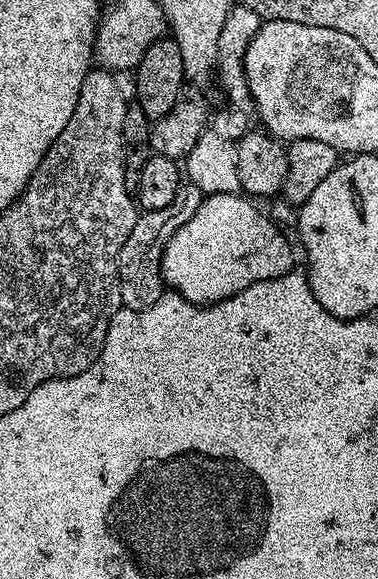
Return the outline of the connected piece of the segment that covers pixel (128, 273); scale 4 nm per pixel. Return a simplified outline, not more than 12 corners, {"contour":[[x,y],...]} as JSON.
{"contour":[[183,183],[172,206],[142,212],[118,259],[122,302],[147,308],[164,294],[166,243],[204,193]]}

